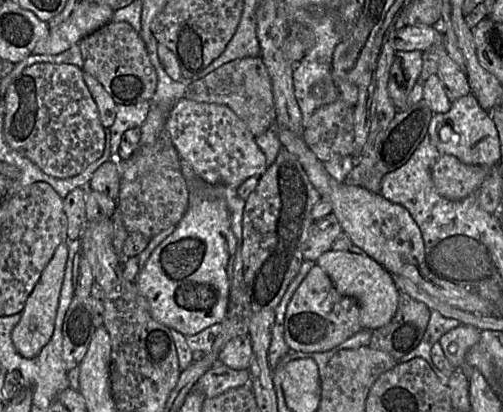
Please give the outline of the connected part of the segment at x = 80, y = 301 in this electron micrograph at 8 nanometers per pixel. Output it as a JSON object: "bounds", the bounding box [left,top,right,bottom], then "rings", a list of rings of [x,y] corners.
{"bounds":[62,248,96,372],"rings":[[[81,248],[79,279],[62,328],[62,360],[67,372],[80,365],[96,331],[92,297],[94,286],[91,265],[82,255]]]}

